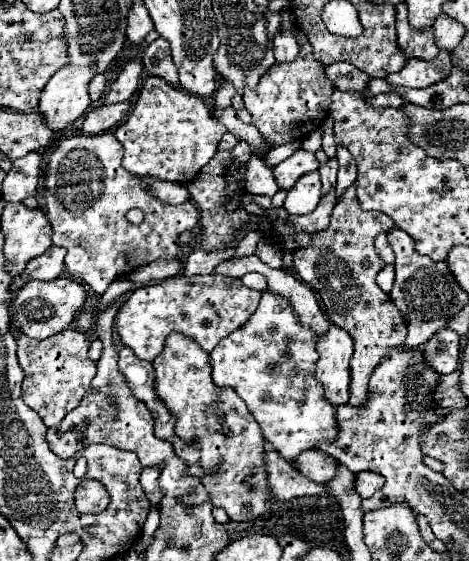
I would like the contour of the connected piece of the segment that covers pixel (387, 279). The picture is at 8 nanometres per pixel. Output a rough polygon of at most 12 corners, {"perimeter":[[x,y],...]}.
{"perimeter":[[394,265],[378,273],[378,285],[390,293],[394,283]]}

